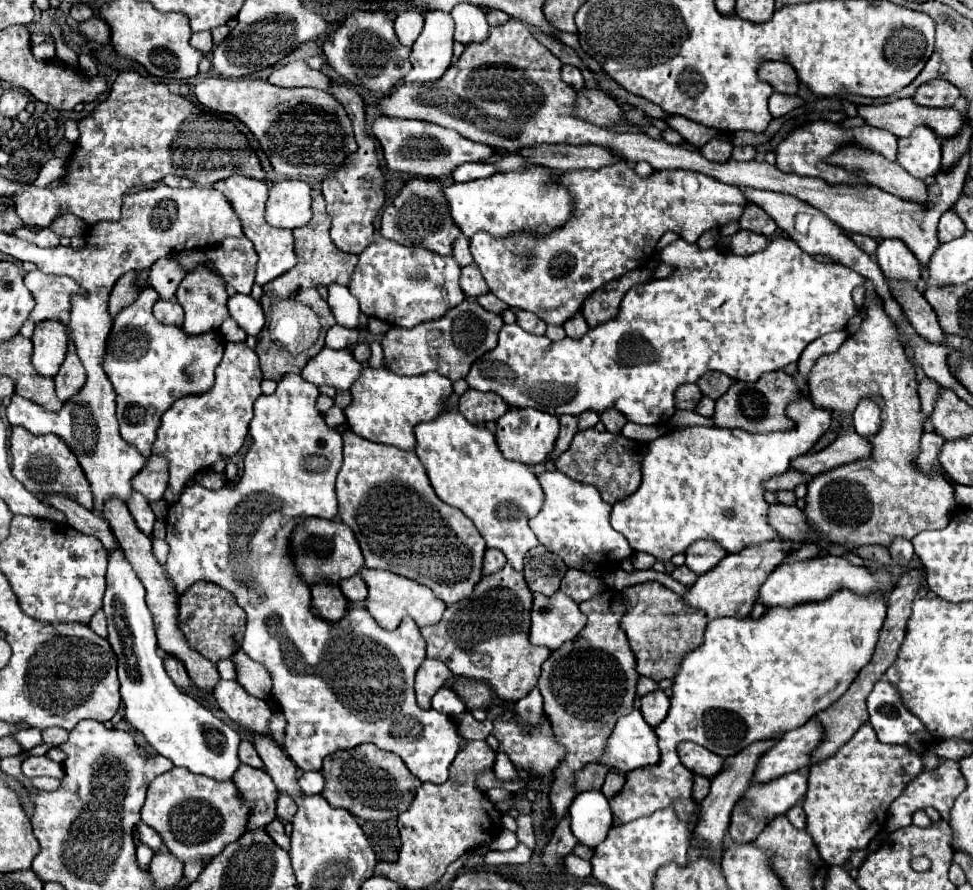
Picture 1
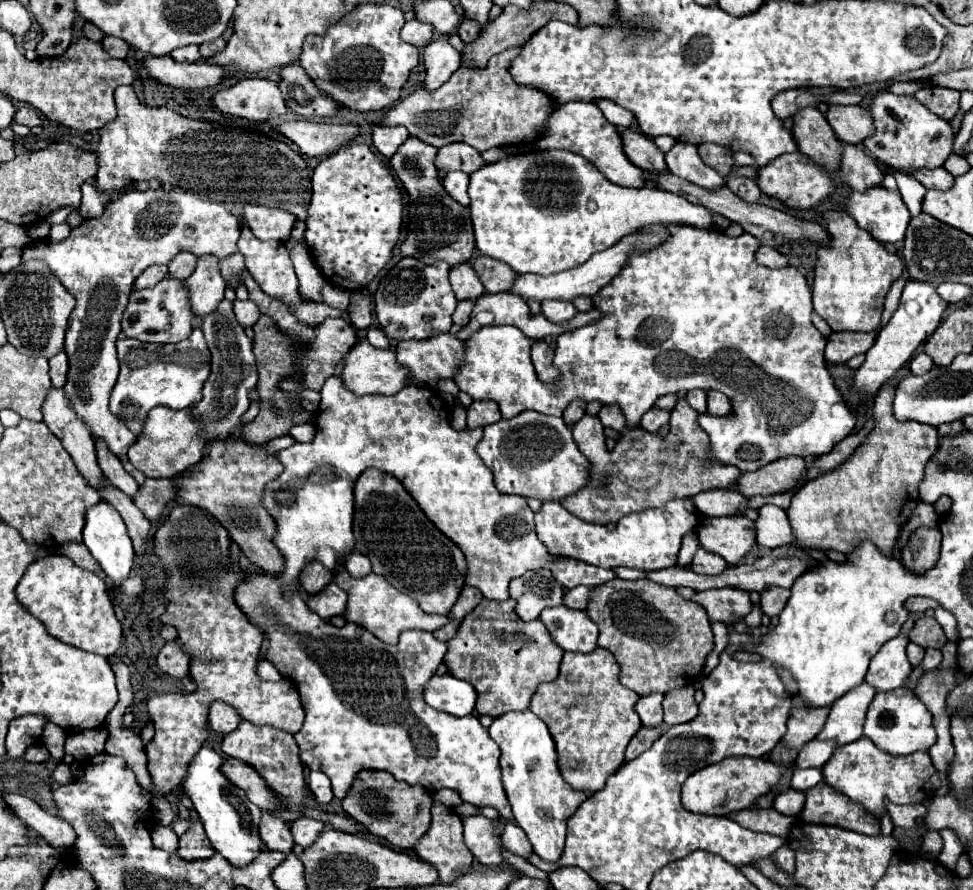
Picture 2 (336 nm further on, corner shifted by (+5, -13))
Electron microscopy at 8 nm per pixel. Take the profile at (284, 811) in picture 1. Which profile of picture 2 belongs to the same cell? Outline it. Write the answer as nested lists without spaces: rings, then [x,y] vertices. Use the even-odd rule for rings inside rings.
[[[300,817],[290,825],[290,831],[294,835],[294,841],[302,847],[310,847],[318,835],[324,831],[324,823],[320,823],[318,819],[310,819],[310,817]]]

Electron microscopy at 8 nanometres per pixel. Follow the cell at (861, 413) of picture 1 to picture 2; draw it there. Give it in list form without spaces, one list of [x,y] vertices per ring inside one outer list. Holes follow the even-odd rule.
[[[908,281],[900,297],[900,307],[896,309],[888,325],[878,333],[876,343],[866,351],[866,361],[856,371],[856,377],[854,377],[854,389],[874,395],[884,385],[884,381],[888,381],[912,357],[916,347],[934,333],[946,307],[948,303],[940,299],[934,285],[920,283],[920,281]]]

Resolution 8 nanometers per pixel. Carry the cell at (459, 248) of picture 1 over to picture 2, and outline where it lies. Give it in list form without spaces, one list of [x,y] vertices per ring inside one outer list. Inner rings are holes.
[[[480,255],[474,261],[474,269],[480,275],[480,281],[484,283],[488,293],[508,291],[518,277],[518,273],[512,271],[510,267],[506,267],[506,263],[500,263],[500,261],[484,257],[484,255]]]

